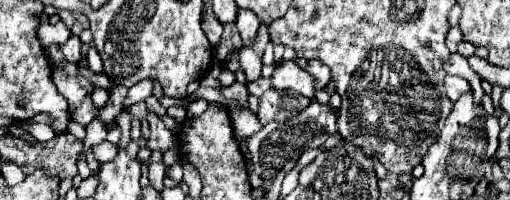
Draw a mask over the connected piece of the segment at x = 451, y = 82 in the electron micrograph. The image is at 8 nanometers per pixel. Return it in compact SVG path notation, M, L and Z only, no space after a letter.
M446 76L446 94L450 96L450 100L458 100L462 94L468 94L468 92L470 92L468 80L460 76Z

